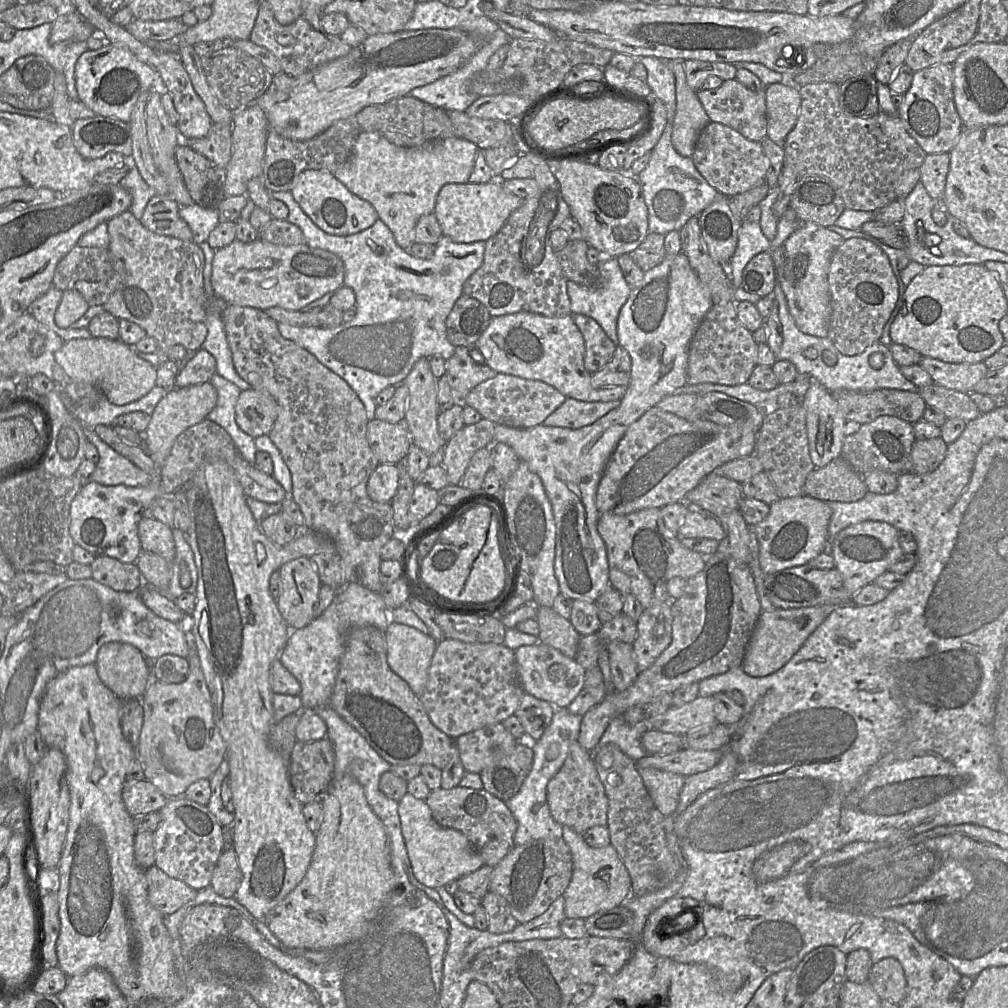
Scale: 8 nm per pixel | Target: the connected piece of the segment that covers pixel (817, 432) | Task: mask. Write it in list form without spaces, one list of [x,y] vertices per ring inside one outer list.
[[[813,381],[804,397],[809,452],[816,468],[839,458],[845,439],[844,418],[831,391]]]

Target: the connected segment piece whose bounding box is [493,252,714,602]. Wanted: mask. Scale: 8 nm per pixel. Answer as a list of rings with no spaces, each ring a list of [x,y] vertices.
[[[682,252],[674,255],[667,255],[661,264],[644,272],[642,281],[639,283],[638,286],[632,288],[630,296],[627,302],[622,307],[618,316],[617,335],[618,335],[619,344],[627,350],[632,360],[632,372],[631,372],[630,383],[626,387],[625,396],[621,400],[621,404],[618,408],[610,411],[605,416],[601,417],[596,422],[594,422],[593,424],[578,429],[552,427],[544,424],[540,424],[530,428],[515,428],[502,424],[495,424],[494,435],[493,435],[494,440],[509,445],[516,452],[516,454],[519,456],[520,459],[528,463],[530,468],[540,477],[543,486],[546,490],[546,494],[551,502],[553,508],[553,515],[556,523],[556,550],[555,550],[554,570],[555,570],[555,576],[559,583],[561,594],[564,594],[565,596],[572,598],[573,600],[589,600],[595,602],[609,588],[612,588],[610,584],[610,577],[609,577],[609,562],[607,557],[606,545],[597,529],[598,520],[601,514],[596,506],[596,493],[597,493],[599,482],[602,478],[608,460],[610,459],[611,455],[615,451],[619,441],[622,439],[629,426],[633,424],[635,421],[637,421],[650,408],[655,407],[658,404],[658,402],[662,400],[664,397],[673,394],[676,389],[681,388],[685,384],[687,384],[687,363],[688,363],[688,354],[689,354],[689,344],[698,326],[700,325],[701,321],[713,306],[714,304],[708,289],[700,281],[696,272],[690,266],[687,256]]]

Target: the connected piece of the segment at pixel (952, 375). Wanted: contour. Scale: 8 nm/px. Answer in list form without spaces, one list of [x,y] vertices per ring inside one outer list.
[[[922,357],[919,365],[933,379],[933,383],[947,389],[970,394],[974,386],[988,372],[983,362],[948,363],[931,357]]]

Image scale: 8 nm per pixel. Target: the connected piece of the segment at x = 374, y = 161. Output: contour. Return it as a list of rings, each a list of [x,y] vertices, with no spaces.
[[[375,132],[362,133],[350,158],[332,174],[347,189],[369,202],[392,232],[402,249],[408,251],[418,220],[434,211],[441,188],[451,183],[469,183],[478,147],[465,139],[450,137],[419,147],[401,147]]]

